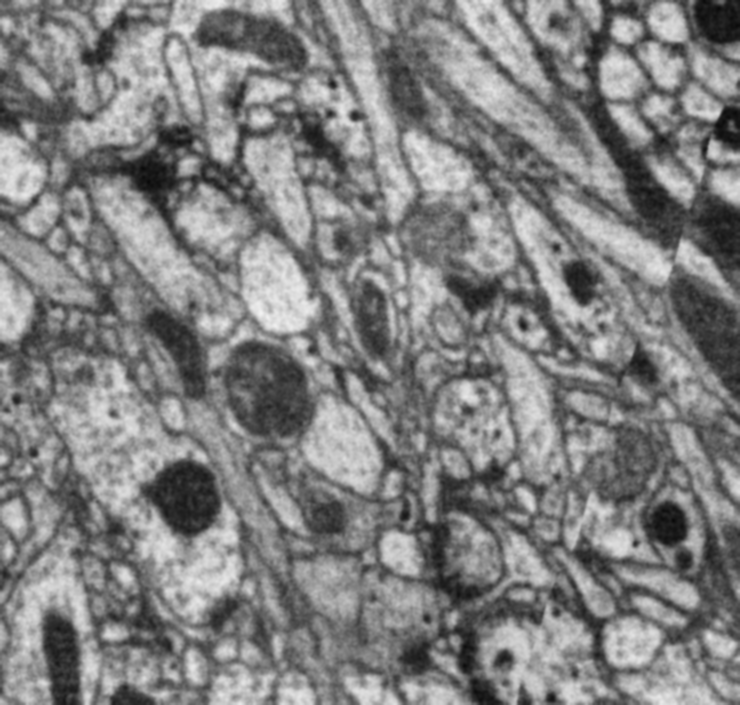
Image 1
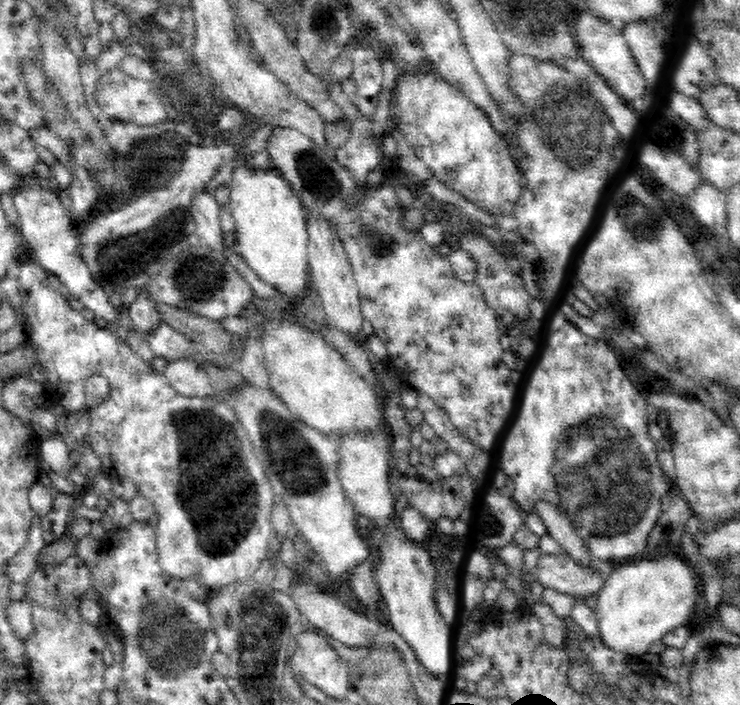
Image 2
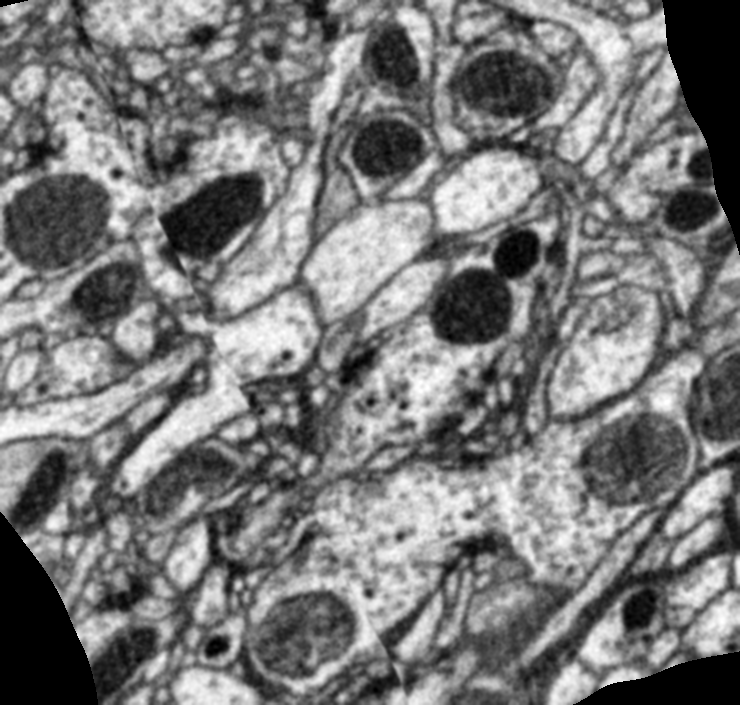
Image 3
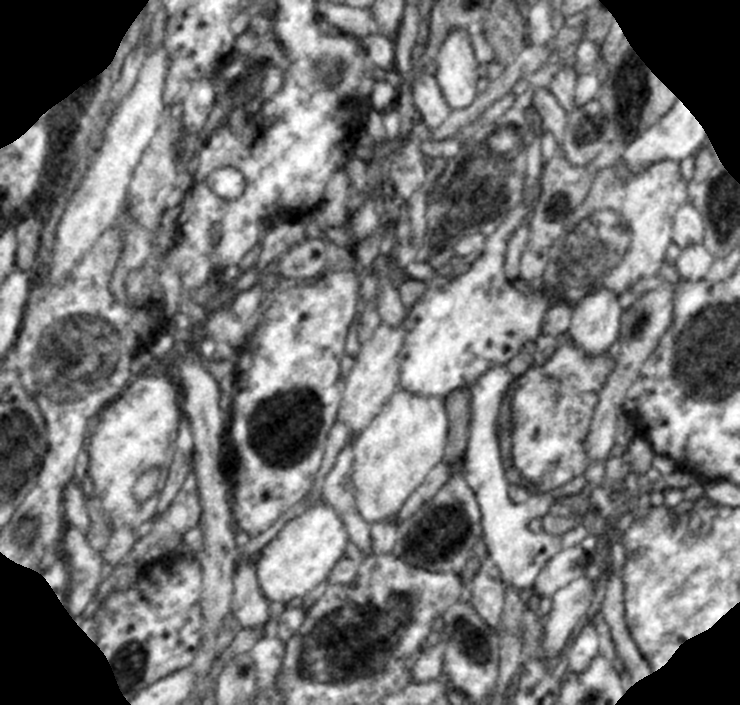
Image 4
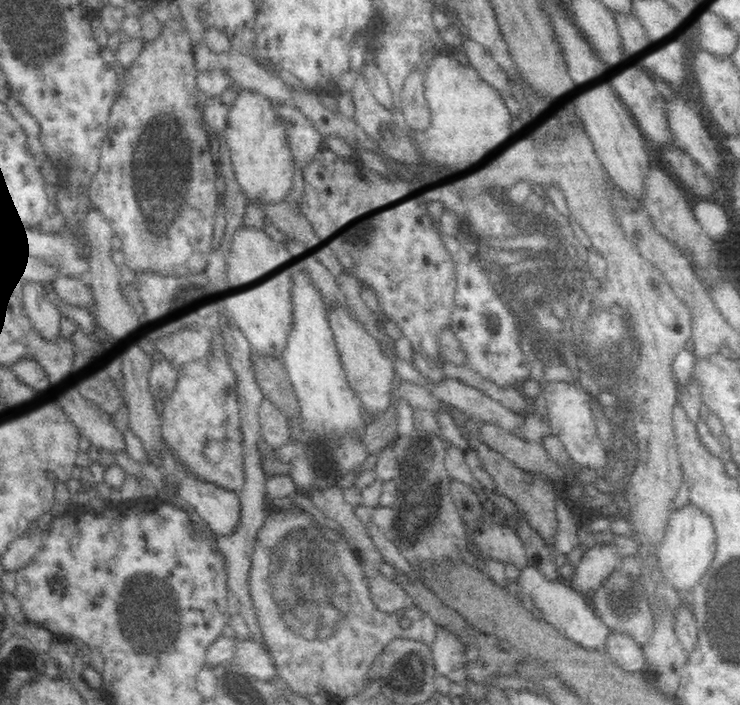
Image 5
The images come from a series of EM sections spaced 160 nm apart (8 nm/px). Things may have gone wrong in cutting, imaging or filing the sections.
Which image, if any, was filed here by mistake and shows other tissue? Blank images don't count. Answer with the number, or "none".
none

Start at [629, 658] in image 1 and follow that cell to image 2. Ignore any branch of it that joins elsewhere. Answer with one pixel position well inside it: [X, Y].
[643, 601]

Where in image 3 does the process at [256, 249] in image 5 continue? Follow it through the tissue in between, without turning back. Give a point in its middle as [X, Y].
[349, 263]

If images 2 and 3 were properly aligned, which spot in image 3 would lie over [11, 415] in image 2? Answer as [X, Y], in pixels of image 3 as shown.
[220, 0]

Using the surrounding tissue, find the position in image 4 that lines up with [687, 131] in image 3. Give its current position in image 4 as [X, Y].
[165, 678]

